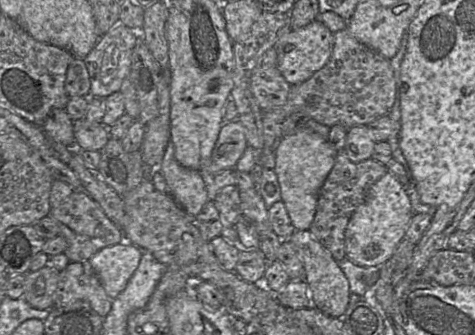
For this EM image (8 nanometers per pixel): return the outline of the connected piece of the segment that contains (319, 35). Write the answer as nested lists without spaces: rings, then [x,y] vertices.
[[[313,20],[278,38],[275,42],[278,69],[291,86],[308,80],[328,62],[333,48],[333,34],[323,23]]]

